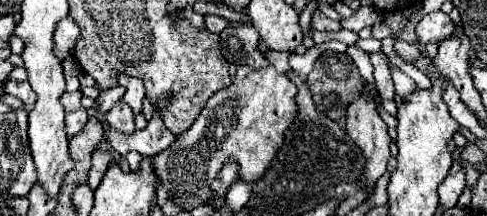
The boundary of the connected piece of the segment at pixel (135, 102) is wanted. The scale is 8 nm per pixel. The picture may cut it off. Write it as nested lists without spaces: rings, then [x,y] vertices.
[[[120,72],[120,74],[118,74],[118,82],[120,82],[120,86],[126,88],[124,102],[138,114],[138,112],[142,110],[142,98],[144,98],[144,94],[146,94],[144,82],[138,80],[138,78],[128,76],[126,72]]]

